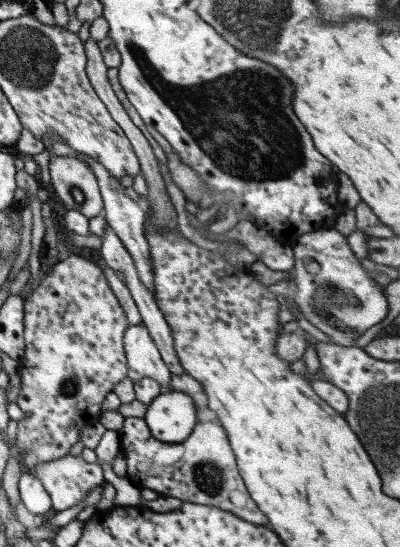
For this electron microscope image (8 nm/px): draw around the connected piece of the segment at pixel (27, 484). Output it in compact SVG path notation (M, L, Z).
M22 470L18 477L17 489L22 504L32 516L46 514L52 508L49 494L30 472Z

